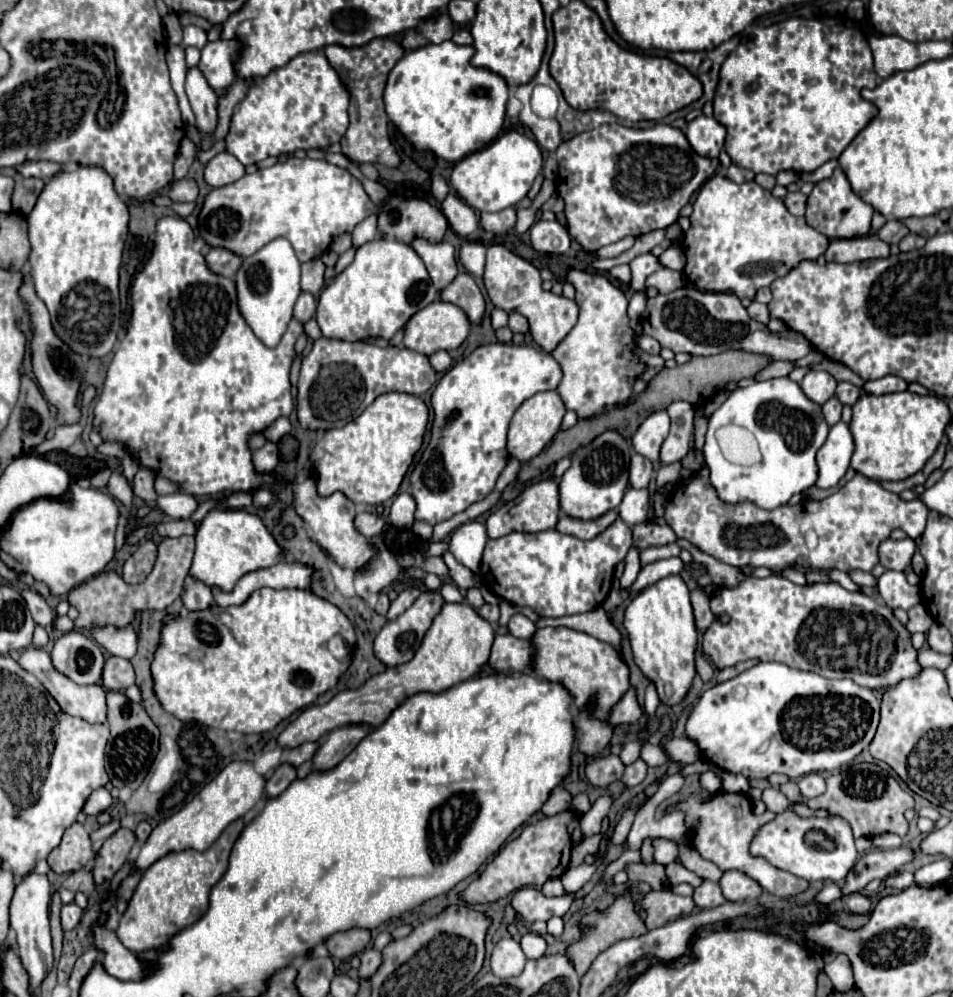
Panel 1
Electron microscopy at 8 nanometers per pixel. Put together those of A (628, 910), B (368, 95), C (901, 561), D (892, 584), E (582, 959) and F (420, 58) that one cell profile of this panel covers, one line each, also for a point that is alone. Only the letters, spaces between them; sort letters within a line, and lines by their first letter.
A E
B
C
D
F

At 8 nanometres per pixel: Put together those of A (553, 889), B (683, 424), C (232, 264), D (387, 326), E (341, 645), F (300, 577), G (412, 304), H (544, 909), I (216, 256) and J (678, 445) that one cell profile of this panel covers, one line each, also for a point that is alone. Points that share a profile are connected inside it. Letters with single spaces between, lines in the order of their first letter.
A
B J
C I
D G
E
F
H

